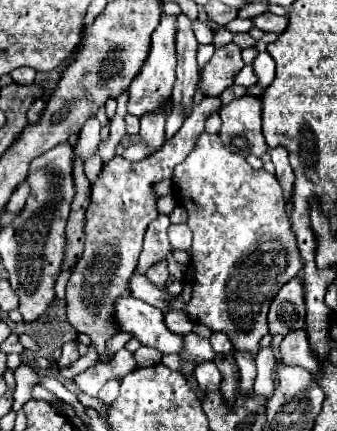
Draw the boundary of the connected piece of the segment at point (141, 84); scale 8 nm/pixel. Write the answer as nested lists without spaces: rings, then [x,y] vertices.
[[[163,16],[161,24],[157,26],[157,30],[151,36],[151,52],[149,52],[149,62],[145,62],[141,74],[137,74],[137,78],[133,80],[133,84],[129,86],[129,102],[127,102],[127,114],[133,116],[141,116],[149,110],[157,110],[157,106],[161,106],[161,102],[165,98],[169,98],[171,90],[173,90],[173,82],[175,82],[175,34],[177,34],[177,16]]]

